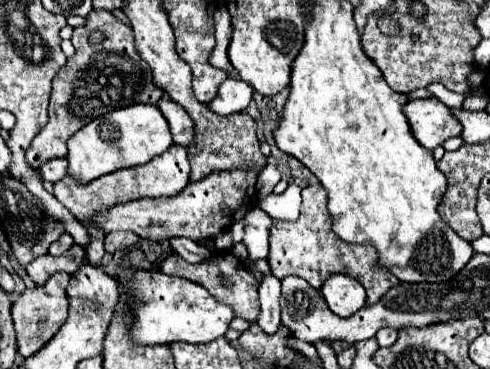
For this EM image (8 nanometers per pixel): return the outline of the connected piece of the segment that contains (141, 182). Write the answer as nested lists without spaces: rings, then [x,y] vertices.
[[[171,145],[163,155],[157,155],[155,159],[151,159],[145,165],[123,169],[123,171],[113,171],[111,175],[103,175],[99,179],[93,179],[91,183],[75,183],[75,179],[71,179],[67,175],[59,183],[55,183],[53,195],[59,199],[59,203],[63,203],[87,227],[87,231],[89,231],[89,245],[85,247],[87,261],[91,265],[99,265],[101,257],[105,255],[105,249],[103,249],[105,231],[95,227],[93,215],[109,211],[111,207],[119,205],[119,203],[129,203],[133,199],[177,195],[179,191],[183,191],[183,187],[187,187],[189,175],[191,175],[191,167],[189,167],[187,149],[181,147],[181,145]]]

